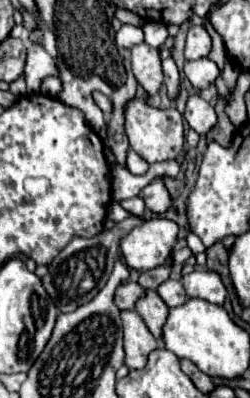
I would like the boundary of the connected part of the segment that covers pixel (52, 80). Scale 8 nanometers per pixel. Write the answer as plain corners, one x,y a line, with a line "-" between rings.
47,76
41,80
41,92
47,96
57,96
61,92
61,80
57,76

